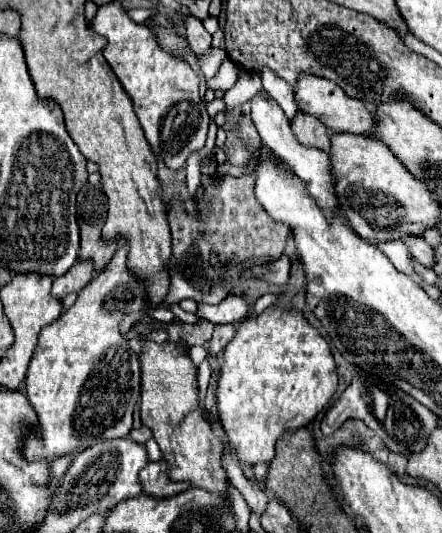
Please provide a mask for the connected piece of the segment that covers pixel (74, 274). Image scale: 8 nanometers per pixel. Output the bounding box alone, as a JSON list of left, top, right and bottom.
[52,259,96,299]

